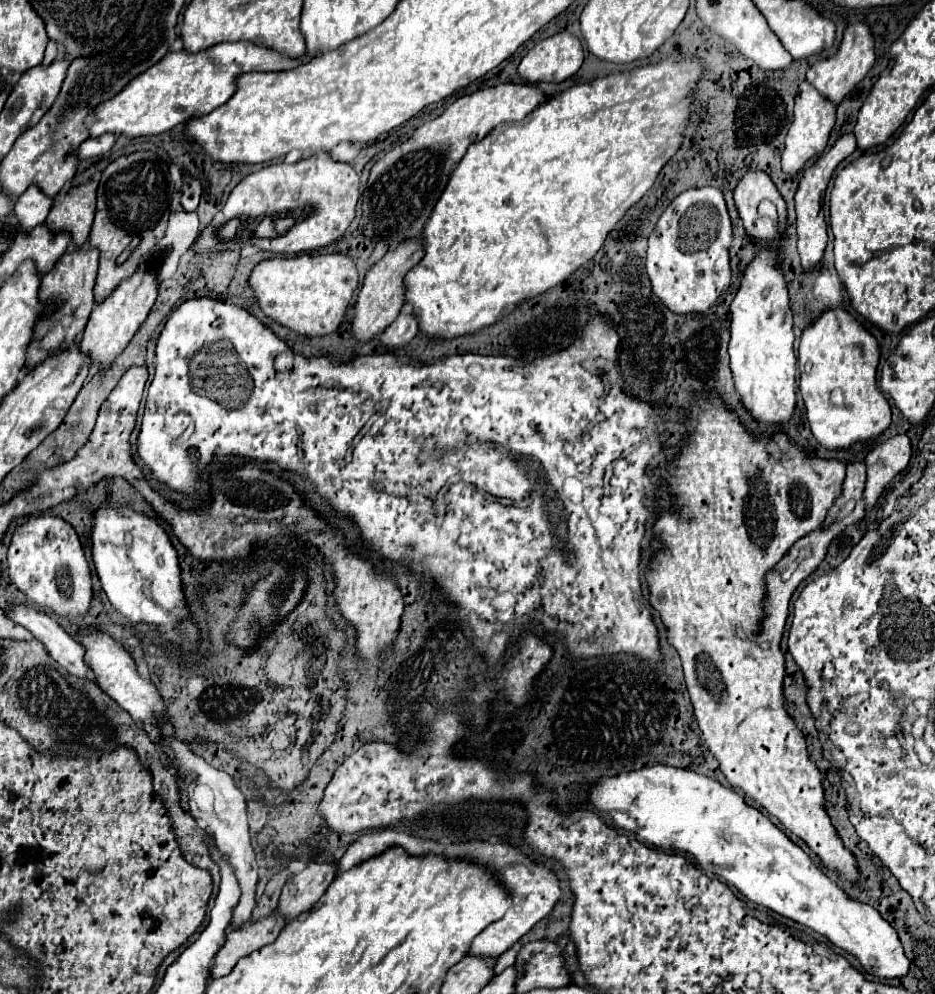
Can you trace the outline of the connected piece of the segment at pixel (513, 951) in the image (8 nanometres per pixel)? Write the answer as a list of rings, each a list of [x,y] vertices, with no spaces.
[[[516,944],[514,948],[510,948],[510,950],[506,950],[498,960],[496,960],[496,966],[494,966],[494,970],[496,970],[496,974],[500,974],[502,970],[506,970],[508,966],[512,966],[514,962],[516,962],[516,956],[518,956],[518,950],[520,950],[520,944]]]

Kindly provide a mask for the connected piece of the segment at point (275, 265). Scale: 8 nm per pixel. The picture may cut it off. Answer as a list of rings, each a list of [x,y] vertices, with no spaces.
[[[346,254],[276,256],[252,270],[250,286],[266,316],[300,334],[324,336],[336,332],[346,320],[346,310],[358,288],[358,270]]]

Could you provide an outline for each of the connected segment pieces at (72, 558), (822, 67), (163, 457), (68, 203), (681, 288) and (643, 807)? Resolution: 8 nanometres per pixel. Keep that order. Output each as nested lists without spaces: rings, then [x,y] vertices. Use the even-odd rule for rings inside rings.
[[[46,514],[28,516],[26,522],[16,526],[16,530],[12,534],[10,548],[8,548],[8,566],[10,566],[10,580],[16,584],[16,588],[20,592],[26,594],[30,604],[54,610],[60,616],[66,616],[72,620],[86,614],[86,610],[90,608],[90,602],[92,602],[90,568],[88,568],[88,562],[84,558],[84,550],[82,550],[82,544],[78,540],[76,530],[68,522],[64,522],[62,518],[46,516]]]
[[[852,22],[846,26],[842,42],[838,46],[838,52],[830,58],[816,60],[806,70],[806,80],[826,98],[830,98],[834,104],[840,104],[842,98],[868,74],[868,70],[874,64],[874,36],[868,24],[864,22]]]
[[[192,298],[182,302],[166,320],[156,342],[156,370],[154,380],[148,388],[144,420],[138,434],[138,452],[144,464],[150,468],[152,476],[174,490],[192,494],[200,470],[212,464],[220,454],[266,460],[278,464],[284,470],[296,470],[316,486],[316,490],[334,510],[350,516],[350,520],[360,528],[364,542],[368,542],[388,560],[402,560],[412,564],[418,576],[432,576],[442,594],[458,604],[460,612],[474,612],[490,624],[496,624],[516,620],[542,604],[550,616],[582,624],[583,635],[576,640],[582,658],[634,652],[646,658],[648,664],[654,664],[658,660],[658,630],[652,622],[650,608],[642,604],[638,582],[640,538],[644,538],[644,522],[654,516],[654,502],[648,500],[646,486],[650,484],[650,494],[654,494],[654,484],[646,478],[646,466],[652,458],[652,448],[660,442],[660,434],[656,432],[658,418],[652,414],[652,408],[648,404],[628,398],[622,392],[622,376],[618,370],[618,334],[610,326],[608,318],[594,316],[578,342],[562,352],[538,356],[530,364],[520,358],[476,356],[470,352],[432,362],[420,362],[418,358],[410,356],[396,356],[394,352],[356,356],[350,362],[338,362],[326,356],[306,358],[302,354],[296,354],[292,370],[276,372],[276,356],[288,349],[288,345],[274,336],[268,326],[264,326],[254,314],[236,304],[214,298]],[[592,356],[600,356],[598,364],[602,370],[608,366],[606,362],[612,362],[612,368],[606,374],[608,380],[602,380],[598,372],[590,372],[590,368],[596,366],[596,360]]]
[[[90,180],[76,188],[70,188],[62,198],[54,200],[54,206],[46,218],[46,226],[54,232],[68,230],[74,246],[82,248],[88,240],[94,210],[96,210],[96,188],[98,182]]]
[[[706,186],[678,194],[648,238],[646,272],[652,282],[652,294],[676,314],[706,312],[730,286],[730,242],[732,222],[722,190]]]
[[[658,764],[624,772],[614,778],[602,778],[590,790],[590,800],[596,810],[608,814],[618,828],[636,834],[636,838],[646,840],[648,846],[664,852],[692,854],[700,870],[734,884],[750,902],[766,906],[776,914],[826,936],[834,946],[852,954],[868,974],[878,978],[904,978],[908,974],[910,960],[904,956],[896,930],[878,914],[878,910],[852,900],[836,882],[816,868],[816,864],[800,846],[796,846],[780,828],[776,828],[758,808],[748,806],[742,794],[734,792],[732,788],[726,788],[712,778],[690,770]]]

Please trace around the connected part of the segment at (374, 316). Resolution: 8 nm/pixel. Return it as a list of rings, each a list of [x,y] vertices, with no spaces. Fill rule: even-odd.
[[[410,238],[406,242],[402,242],[402,246],[396,246],[394,250],[388,250],[386,256],[372,264],[370,270],[366,272],[366,278],[364,278],[364,284],[358,292],[358,300],[356,300],[356,318],[352,322],[352,332],[358,340],[366,342],[378,334],[382,334],[386,330],[386,326],[390,326],[400,308],[404,306],[404,276],[408,274],[410,268],[414,268],[414,264],[420,262],[424,254],[424,246],[422,246],[422,240],[420,238]]]

